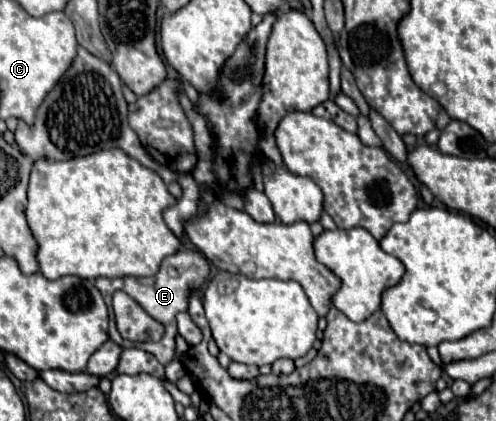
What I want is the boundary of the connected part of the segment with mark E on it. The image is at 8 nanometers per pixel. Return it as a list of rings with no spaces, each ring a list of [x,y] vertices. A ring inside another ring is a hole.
[[[178,251],[178,253],[174,253],[174,255],[170,255],[170,257],[166,257],[166,259],[162,261],[160,271],[158,271],[154,277],[120,277],[120,279],[98,277],[98,279],[96,279],[96,287],[100,289],[100,293],[102,293],[104,301],[108,303],[108,307],[110,307],[110,303],[112,303],[112,293],[118,291],[118,289],[122,289],[122,291],[126,291],[132,299],[136,299],[136,301],[146,309],[148,315],[152,315],[156,321],[160,321],[160,323],[166,327],[166,335],[164,335],[158,343],[134,343],[134,341],[122,339],[120,333],[118,333],[118,329],[114,327],[114,321],[112,321],[112,325],[110,325],[110,339],[116,341],[116,343],[122,345],[122,347],[138,347],[138,349],[144,349],[144,351],[152,353],[162,365],[168,365],[168,363],[174,359],[174,355],[176,355],[176,315],[178,315],[180,311],[188,311],[188,299],[190,299],[192,291],[198,291],[198,289],[208,281],[208,275],[210,275],[210,263],[208,263],[208,259],[206,259],[202,253],[198,253],[198,251]]]

